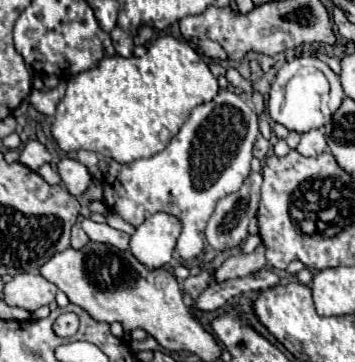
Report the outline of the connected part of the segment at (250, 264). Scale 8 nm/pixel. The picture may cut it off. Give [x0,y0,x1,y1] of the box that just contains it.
[213,245,267,283]

